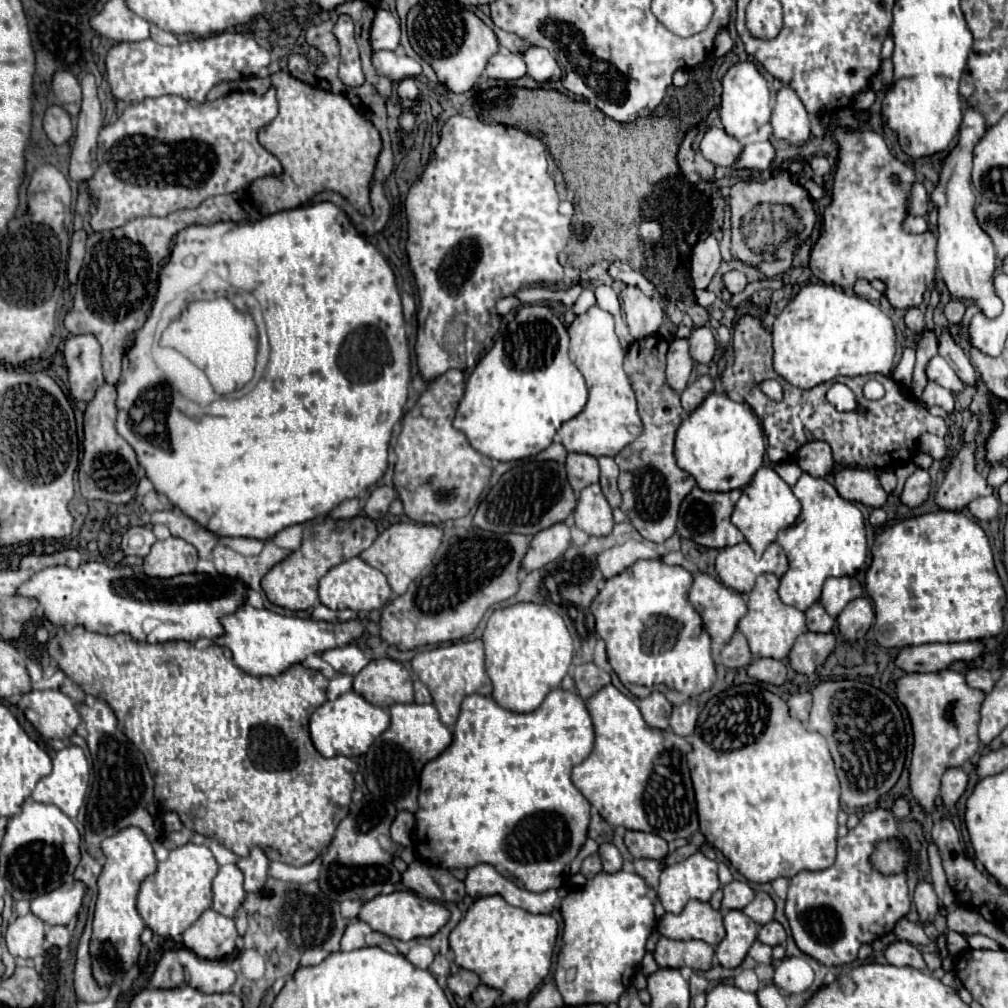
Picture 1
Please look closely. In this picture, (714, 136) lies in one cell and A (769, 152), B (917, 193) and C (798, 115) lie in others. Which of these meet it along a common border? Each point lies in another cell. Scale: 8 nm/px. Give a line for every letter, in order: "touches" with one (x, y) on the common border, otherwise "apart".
A: touches (739, 155)
B: apart
C: apart

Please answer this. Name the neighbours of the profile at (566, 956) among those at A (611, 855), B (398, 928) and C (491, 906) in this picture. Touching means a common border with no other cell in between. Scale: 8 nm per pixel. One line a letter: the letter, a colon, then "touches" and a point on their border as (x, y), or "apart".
A: touches (611, 872)
B: apart
C: touches (554, 956)

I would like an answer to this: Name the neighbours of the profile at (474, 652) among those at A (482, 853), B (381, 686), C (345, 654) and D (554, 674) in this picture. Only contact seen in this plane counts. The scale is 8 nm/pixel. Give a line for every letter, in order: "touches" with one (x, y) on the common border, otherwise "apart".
A: touches (461, 703)
B: touches (410, 671)
C: apart
D: touches (486, 672)

